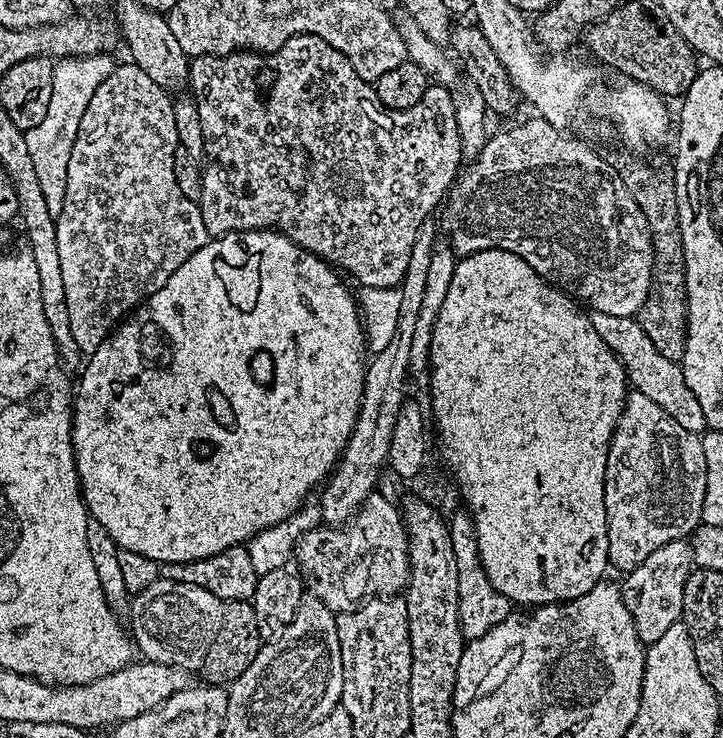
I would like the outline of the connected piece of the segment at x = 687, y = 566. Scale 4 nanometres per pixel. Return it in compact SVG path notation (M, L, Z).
M682 539L666 542L666 546L658 546L658 550L654 550L654 554L650 554L650 558L646 558L646 562L642 562L635 570L623 577L622 591L626 610L630 612L630 618L636 627L636 633L641 644L647 646L658 642L658 638L662 638L662 634L666 634L666 630L670 630L670 626L681 623L684 615L682 594L688 573L693 571L693 568L692 547L687 539Z

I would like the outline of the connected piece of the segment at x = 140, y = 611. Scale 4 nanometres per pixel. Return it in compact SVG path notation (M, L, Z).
M156 580L154 586L135 593L130 600L130 636L144 660L195 673L220 625L223 603L208 590L182 582Z

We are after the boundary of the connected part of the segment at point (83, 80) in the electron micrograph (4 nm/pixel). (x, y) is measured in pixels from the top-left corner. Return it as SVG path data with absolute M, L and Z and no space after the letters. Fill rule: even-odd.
M104 55L57 59L54 64L54 91L50 94L50 107L42 117L42 122L24 134L30 158L34 161L34 170L38 173L38 183L42 185L42 194L46 197L46 210L50 210L53 218L62 214L62 202L66 202L66 170L70 166L70 150L74 146L82 114L86 114L86 106L90 106L94 90L106 82L114 67L114 60Z

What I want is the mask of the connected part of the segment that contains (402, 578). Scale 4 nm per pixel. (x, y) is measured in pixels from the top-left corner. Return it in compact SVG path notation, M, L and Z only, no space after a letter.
M380 490L372 492L371 495L368 495L363 503L359 505L359 509L350 520L347 521L343 526L319 526L320 528L312 528L303 533L299 537L295 546L294 553L294 564L298 569L299 575L302 577L302 584L305 589L308 588L315 599L323 602L333 614L339 614L342 612L351 612L353 608L357 607L365 598L392 598L397 594L403 593L406 588L406 537L404 534L404 526L402 523L402 512L399 507L396 508L387 500L386 497L380 493Z

